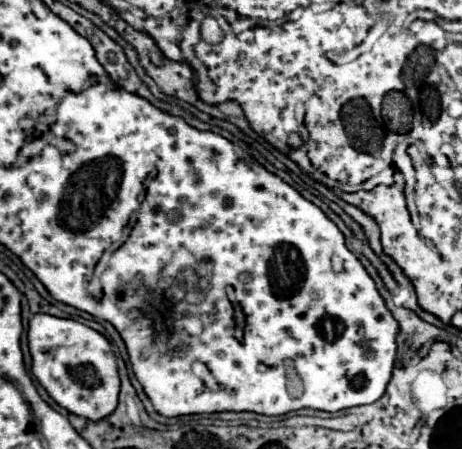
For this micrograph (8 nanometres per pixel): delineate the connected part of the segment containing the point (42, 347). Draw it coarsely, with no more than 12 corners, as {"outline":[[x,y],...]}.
{"outline":[[38,313],[34,377],[90,421],[116,409],[120,377],[104,335]]}

